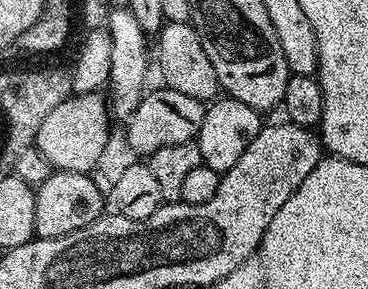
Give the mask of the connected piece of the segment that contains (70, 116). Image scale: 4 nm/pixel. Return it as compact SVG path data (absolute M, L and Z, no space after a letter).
M101 93L74 94L56 104L56 108L44 116L44 124L40 124L40 132L36 132L34 145L54 170L90 174L110 142L110 122L112 114Z

